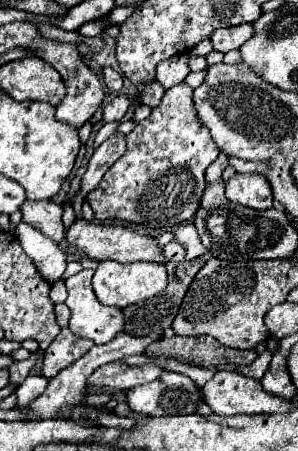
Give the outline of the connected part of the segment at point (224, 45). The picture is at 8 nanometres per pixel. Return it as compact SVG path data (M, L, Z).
M239 24L235 28L219 28L211 34L213 48L217 52L229 52L237 50L241 44L245 44L253 36L253 26L251 24Z

